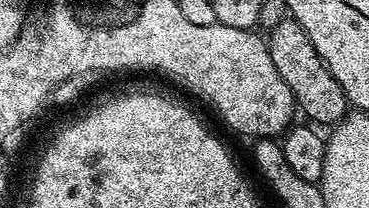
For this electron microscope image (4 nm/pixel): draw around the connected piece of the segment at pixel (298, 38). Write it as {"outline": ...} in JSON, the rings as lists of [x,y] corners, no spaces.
{"outline":[[[287,16],[281,22],[277,22],[275,26],[269,27],[268,45],[272,64],[276,64],[276,72],[280,72],[280,80],[284,80],[284,84],[288,84],[294,97],[295,107],[301,113],[303,110],[311,118],[307,118],[311,123],[317,124],[319,127],[333,127],[334,123],[347,113],[346,93],[336,80],[336,76],[332,76],[332,72],[328,72],[328,68],[323,64],[322,57],[316,52],[312,40],[304,32],[304,28],[300,28],[300,24],[294,21],[293,17]]]}

